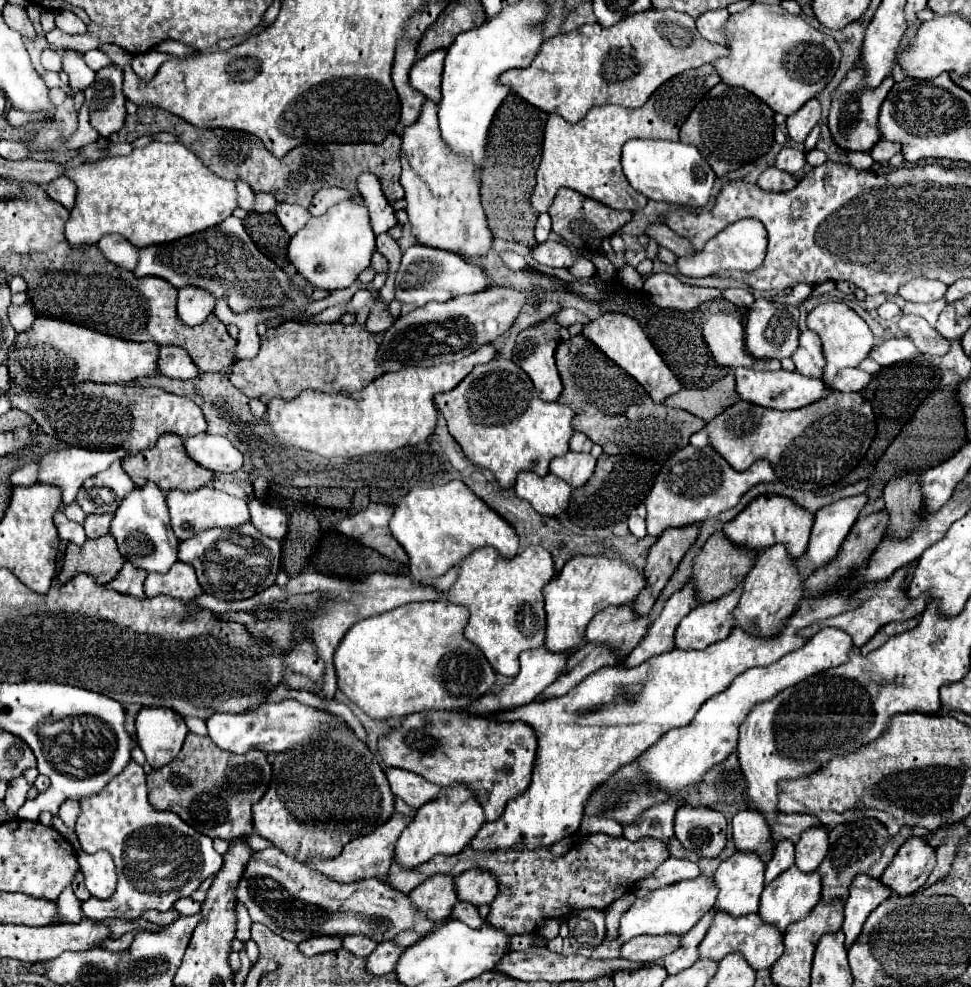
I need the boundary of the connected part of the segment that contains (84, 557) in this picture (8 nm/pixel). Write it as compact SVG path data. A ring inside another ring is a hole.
M107 533L97 539L87 539L83 547L69 543L65 551L63 571L57 579L63 585L71 577L79 573L87 573L87 575L93 575L101 585L107 585L117 577L123 563L125 563L125 557L119 553L115 537Z

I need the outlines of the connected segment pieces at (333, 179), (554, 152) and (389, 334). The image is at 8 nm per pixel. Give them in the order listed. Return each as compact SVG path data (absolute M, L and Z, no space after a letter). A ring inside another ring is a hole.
M139 107L135 115L129 115L125 127L119 133L109 137L111 143L131 143L141 135L153 133L173 133L181 139L181 143L193 151L213 173L223 179L237 181L239 177L247 181L253 193L271 193L277 201L295 203L301 207L309 207L313 195L323 187L341 187L353 193L357 201L357 177L363 171L371 171L379 177L383 193L387 199L397 201L403 199L403 187L399 183L401 177L401 163L399 163L399 149L401 137L391 133L383 143L329 143L329 145L301 145L291 149L283 159L273 157L265 145L249 133L227 131L227 129L199 129L181 117L159 109L159 107Z
M713 65L683 71L665 81L649 101L639 109L625 109L621 105L591 107L579 123L567 123L559 115L549 115L545 123L545 139L541 163L537 169L537 185L531 195L531 205L543 213L553 203L559 187L571 187L607 207L639 211L647 205L647 197L635 191L625 177L621 177L621 147L627 139L679 139L679 129L697 105L699 95L707 93L719 83Z
M489 287L483 293L455 297L447 303L427 303L407 315L401 315L391 329L385 331L383 345L379 347L381 363L387 371L397 371L407 365L439 365L457 361L473 353L477 347L495 341L521 313L527 303L527 293L513 287Z

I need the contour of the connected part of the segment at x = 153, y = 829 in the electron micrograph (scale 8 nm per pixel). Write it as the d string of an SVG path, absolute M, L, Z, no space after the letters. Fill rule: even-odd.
M133 759L127 763L127 767L113 777L107 787L103 787L99 793L91 797L81 797L81 813L75 823L75 833L79 837L81 849L87 853L95 853L99 849L105 849L111 853L115 865L117 865L117 889L115 893L101 901L101 899L87 899L83 901L81 909L85 917L89 919L109 919L109 917L119 917L119 919L137 919L143 911L169 911L173 903L181 897L189 897L207 877L215 875L221 865L223 857L213 849L213 841L207 835L201 835L193 827L189 827L185 821L179 819L179 815L171 811L155 811L149 801L147 801L147 785L145 785L145 773L139 763ZM147 879L157 879L165 887L167 883L171 885L163 895L147 895Z

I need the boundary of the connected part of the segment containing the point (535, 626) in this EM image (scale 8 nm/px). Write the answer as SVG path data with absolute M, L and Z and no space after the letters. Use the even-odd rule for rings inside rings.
M529 545L513 559L505 559L499 557L493 547L483 547L457 563L457 567L461 573L449 589L447 601L465 605L471 611L465 637L485 653L497 673L515 677L519 673L519 653L545 643L545 609L541 589L555 577L549 551L539 545Z

